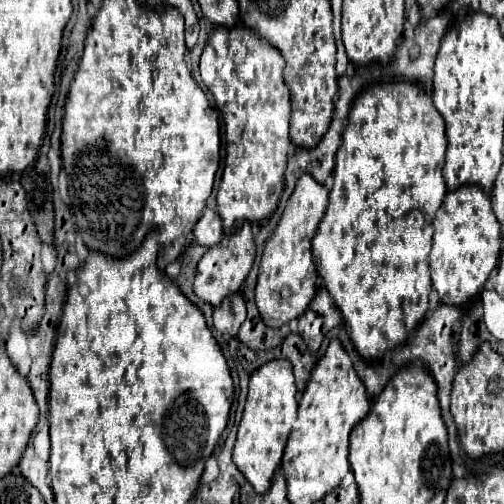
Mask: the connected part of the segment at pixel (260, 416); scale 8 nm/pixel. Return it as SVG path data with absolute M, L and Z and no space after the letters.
M274 359L260 369L256 369L250 377L250 389L248 399L244 407L244 415L238 427L238 437L234 445L234 463L244 473L244 477L250 481L256 493L264 495L270 485L274 471L280 467L280 459L288 441L288 435L292 431L292 423L296 419L298 399L296 399L296 383L292 365L286 359Z

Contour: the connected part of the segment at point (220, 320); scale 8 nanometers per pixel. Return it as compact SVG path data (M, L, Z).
M232 295L222 305L214 307L214 327L226 337L238 337L238 329L246 319L246 305L240 295Z

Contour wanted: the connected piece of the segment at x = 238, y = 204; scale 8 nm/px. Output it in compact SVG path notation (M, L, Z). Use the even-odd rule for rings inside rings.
M216 27L214 33L208 39L208 45L204 47L202 59L200 59L200 75L204 85L214 95L214 101L218 109L222 111L224 119L224 135L226 135L226 165L222 173L222 183L218 189L218 213L224 223L224 233L234 235L244 221L258 223L268 219L276 207L282 193L282 181L286 171L286 159L288 159L288 121L290 121L290 91L284 83L284 59L266 41L260 41L260 37L244 27Z

